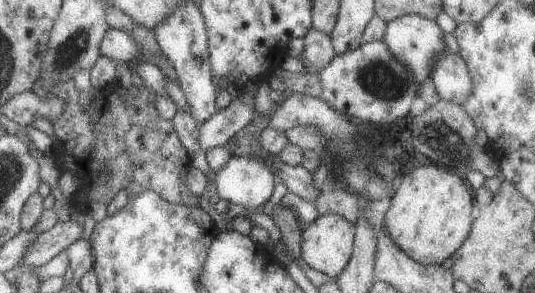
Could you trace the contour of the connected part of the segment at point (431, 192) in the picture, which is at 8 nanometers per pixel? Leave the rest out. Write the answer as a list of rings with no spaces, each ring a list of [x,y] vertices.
[[[440,164],[421,166],[411,173],[401,175],[400,184],[395,188],[390,206],[385,213],[385,233],[393,239],[397,249],[413,258],[421,265],[441,265],[443,261],[452,257],[453,253],[463,245],[469,237],[473,219],[471,211],[476,204],[474,191],[462,176]]]

